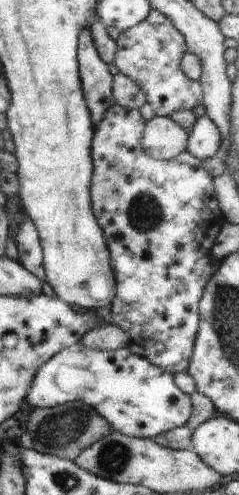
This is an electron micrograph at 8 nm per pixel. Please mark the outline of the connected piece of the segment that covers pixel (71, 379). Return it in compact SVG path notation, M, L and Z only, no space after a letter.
M80 343L63 348L36 374L26 401L32 407L49 408L80 400L90 404L112 431L124 436L154 439L172 428L187 423L192 403L176 383L171 372L154 366L131 347L92 350Z

